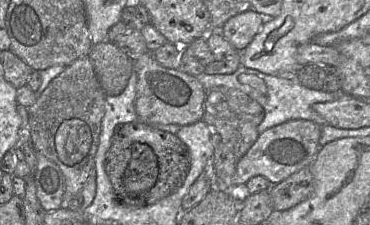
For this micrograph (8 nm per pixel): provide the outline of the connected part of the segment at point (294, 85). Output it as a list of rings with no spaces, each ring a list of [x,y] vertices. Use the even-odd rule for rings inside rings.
[[[242,64],[232,74],[212,75],[203,73],[199,80],[203,85],[205,94],[217,87],[234,88],[244,92],[258,102],[264,109],[264,117],[257,127],[258,134],[290,120],[306,120],[317,123],[320,126],[326,125],[326,120],[313,110],[312,106],[316,103],[333,101],[342,97],[352,97],[341,89],[331,92],[309,89],[298,83],[294,77],[268,75],[258,70],[247,68]]]

